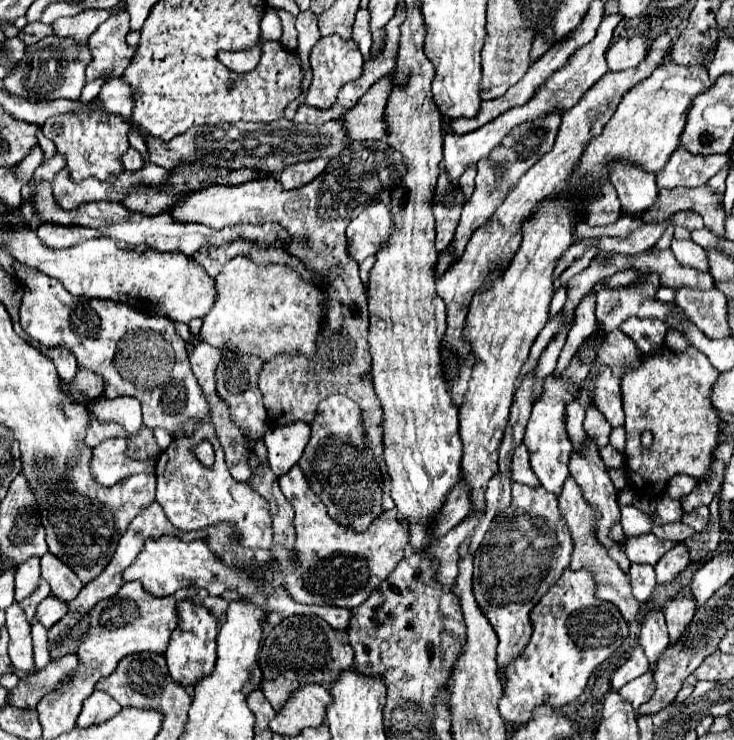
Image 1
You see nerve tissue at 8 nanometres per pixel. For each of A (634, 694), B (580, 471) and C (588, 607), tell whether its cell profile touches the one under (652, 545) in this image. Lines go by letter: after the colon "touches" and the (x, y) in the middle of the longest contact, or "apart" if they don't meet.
A: apart
B: touches (626, 556)
C: apart

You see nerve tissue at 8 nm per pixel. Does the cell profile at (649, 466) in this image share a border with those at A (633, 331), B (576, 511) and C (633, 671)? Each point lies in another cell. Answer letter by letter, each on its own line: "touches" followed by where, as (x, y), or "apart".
A: touches (655, 353)
B: apart
C: apart

